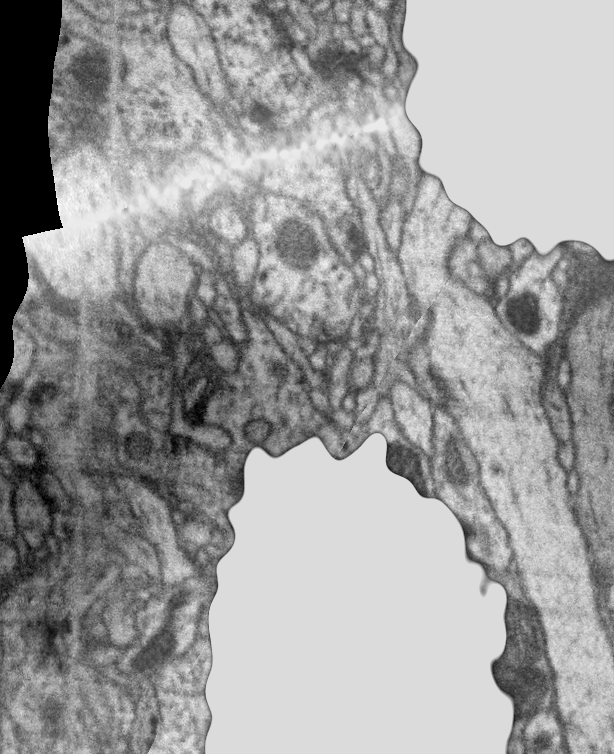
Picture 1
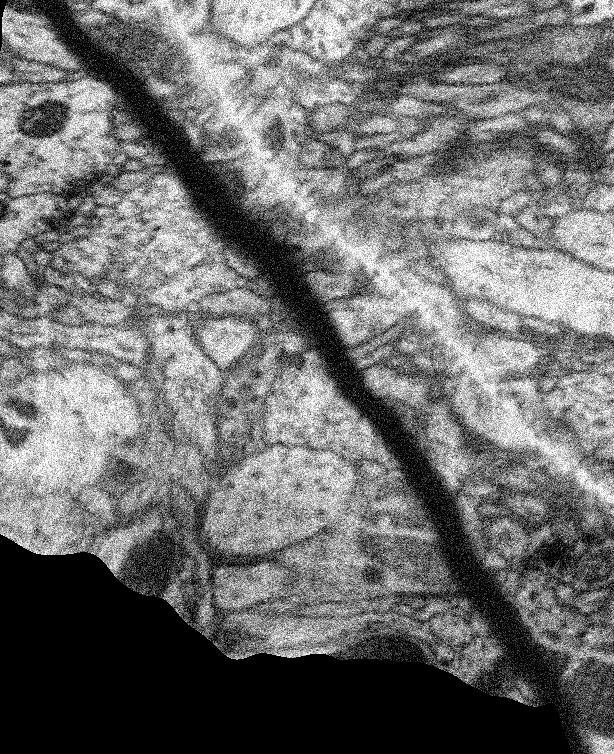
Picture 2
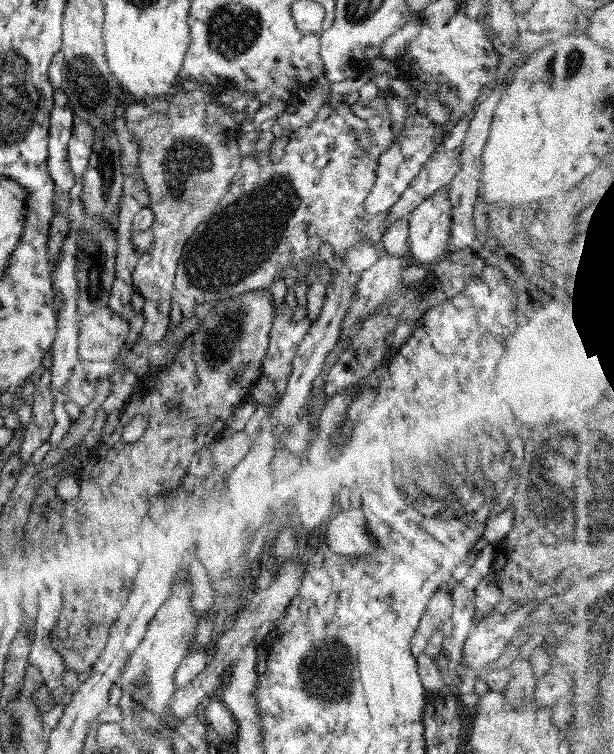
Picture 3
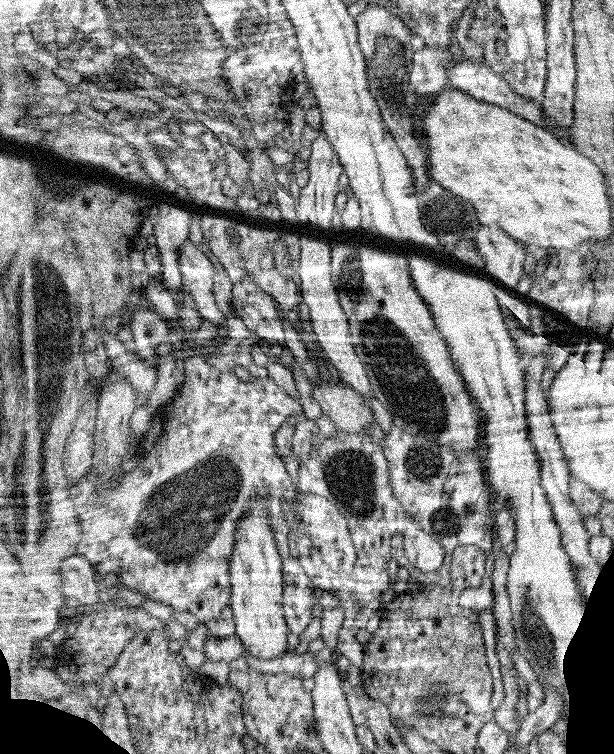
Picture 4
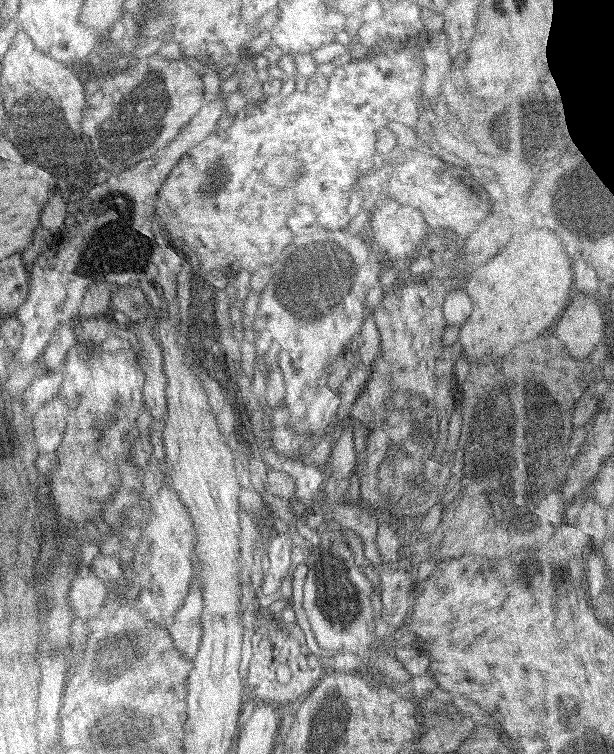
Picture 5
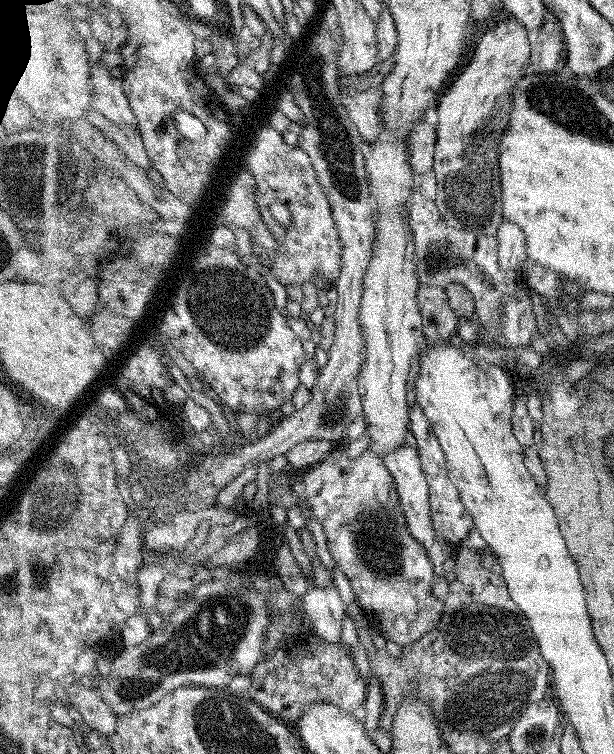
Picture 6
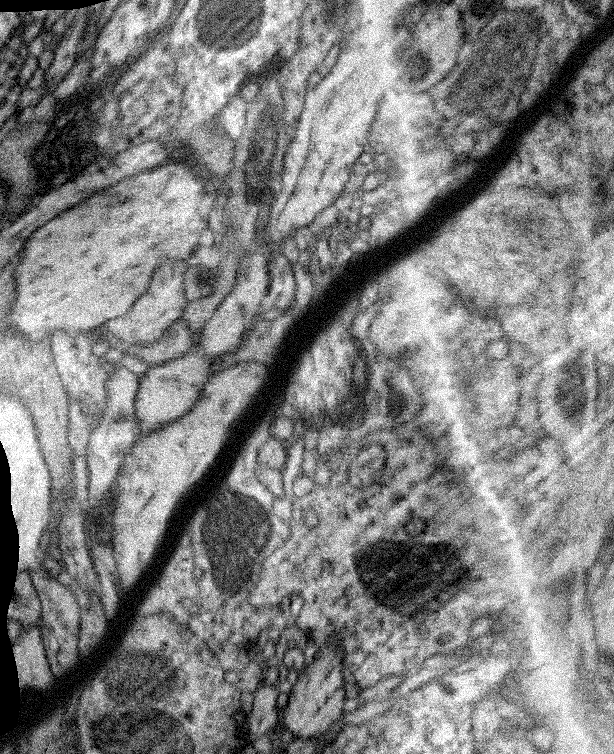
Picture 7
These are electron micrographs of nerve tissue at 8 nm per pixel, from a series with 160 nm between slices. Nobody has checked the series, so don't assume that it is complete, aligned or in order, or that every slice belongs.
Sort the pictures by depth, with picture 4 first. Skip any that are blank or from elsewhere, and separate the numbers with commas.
4, 7, 1, 6, 5, 2, 3

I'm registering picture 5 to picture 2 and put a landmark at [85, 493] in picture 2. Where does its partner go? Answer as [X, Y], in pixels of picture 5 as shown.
[554, 97]

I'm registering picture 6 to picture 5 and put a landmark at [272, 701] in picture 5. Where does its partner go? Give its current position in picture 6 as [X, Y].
[330, 723]

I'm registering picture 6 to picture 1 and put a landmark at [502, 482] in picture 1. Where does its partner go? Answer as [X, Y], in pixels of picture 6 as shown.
[482, 509]

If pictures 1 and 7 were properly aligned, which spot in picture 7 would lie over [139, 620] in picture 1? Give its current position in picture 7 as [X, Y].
[510, 721]

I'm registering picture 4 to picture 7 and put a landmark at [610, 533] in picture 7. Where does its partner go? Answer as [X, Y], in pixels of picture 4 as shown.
[3, 536]

